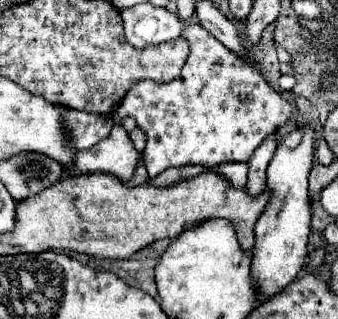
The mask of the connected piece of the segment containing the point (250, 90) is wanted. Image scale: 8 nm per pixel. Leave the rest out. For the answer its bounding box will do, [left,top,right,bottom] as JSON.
[115,25,293,179]

